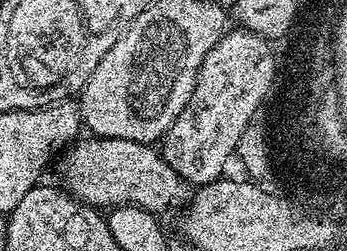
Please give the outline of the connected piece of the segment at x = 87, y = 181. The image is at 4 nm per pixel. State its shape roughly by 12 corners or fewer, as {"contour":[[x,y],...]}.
{"contour":[[97,136],[61,155],[95,208],[183,209],[190,183],[151,143]]}

